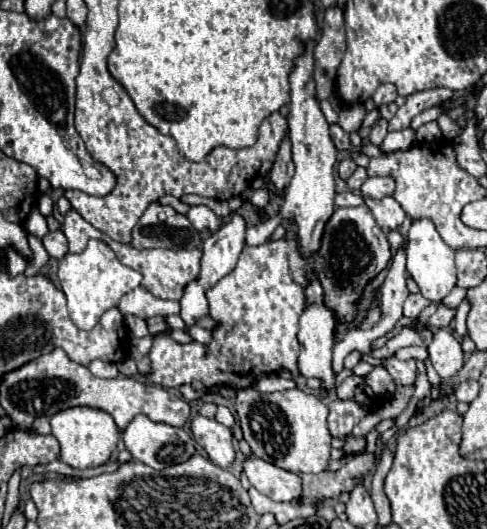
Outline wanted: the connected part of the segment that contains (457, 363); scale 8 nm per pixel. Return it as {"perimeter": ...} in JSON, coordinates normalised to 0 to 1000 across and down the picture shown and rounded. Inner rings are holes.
{"perimeter":[[[914,620],[897,624],[889,647],[881,650],[881,677],[906,715],[934,711],[951,692],[951,662],[943,643]]]}

